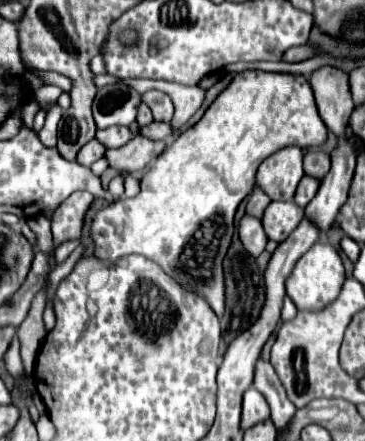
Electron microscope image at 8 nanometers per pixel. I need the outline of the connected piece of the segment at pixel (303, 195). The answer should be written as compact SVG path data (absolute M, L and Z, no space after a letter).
M303 177L299 187L297 187L297 193L295 193L295 203L299 203L299 207L305 207L317 193L319 189L319 181L313 179L313 177Z

